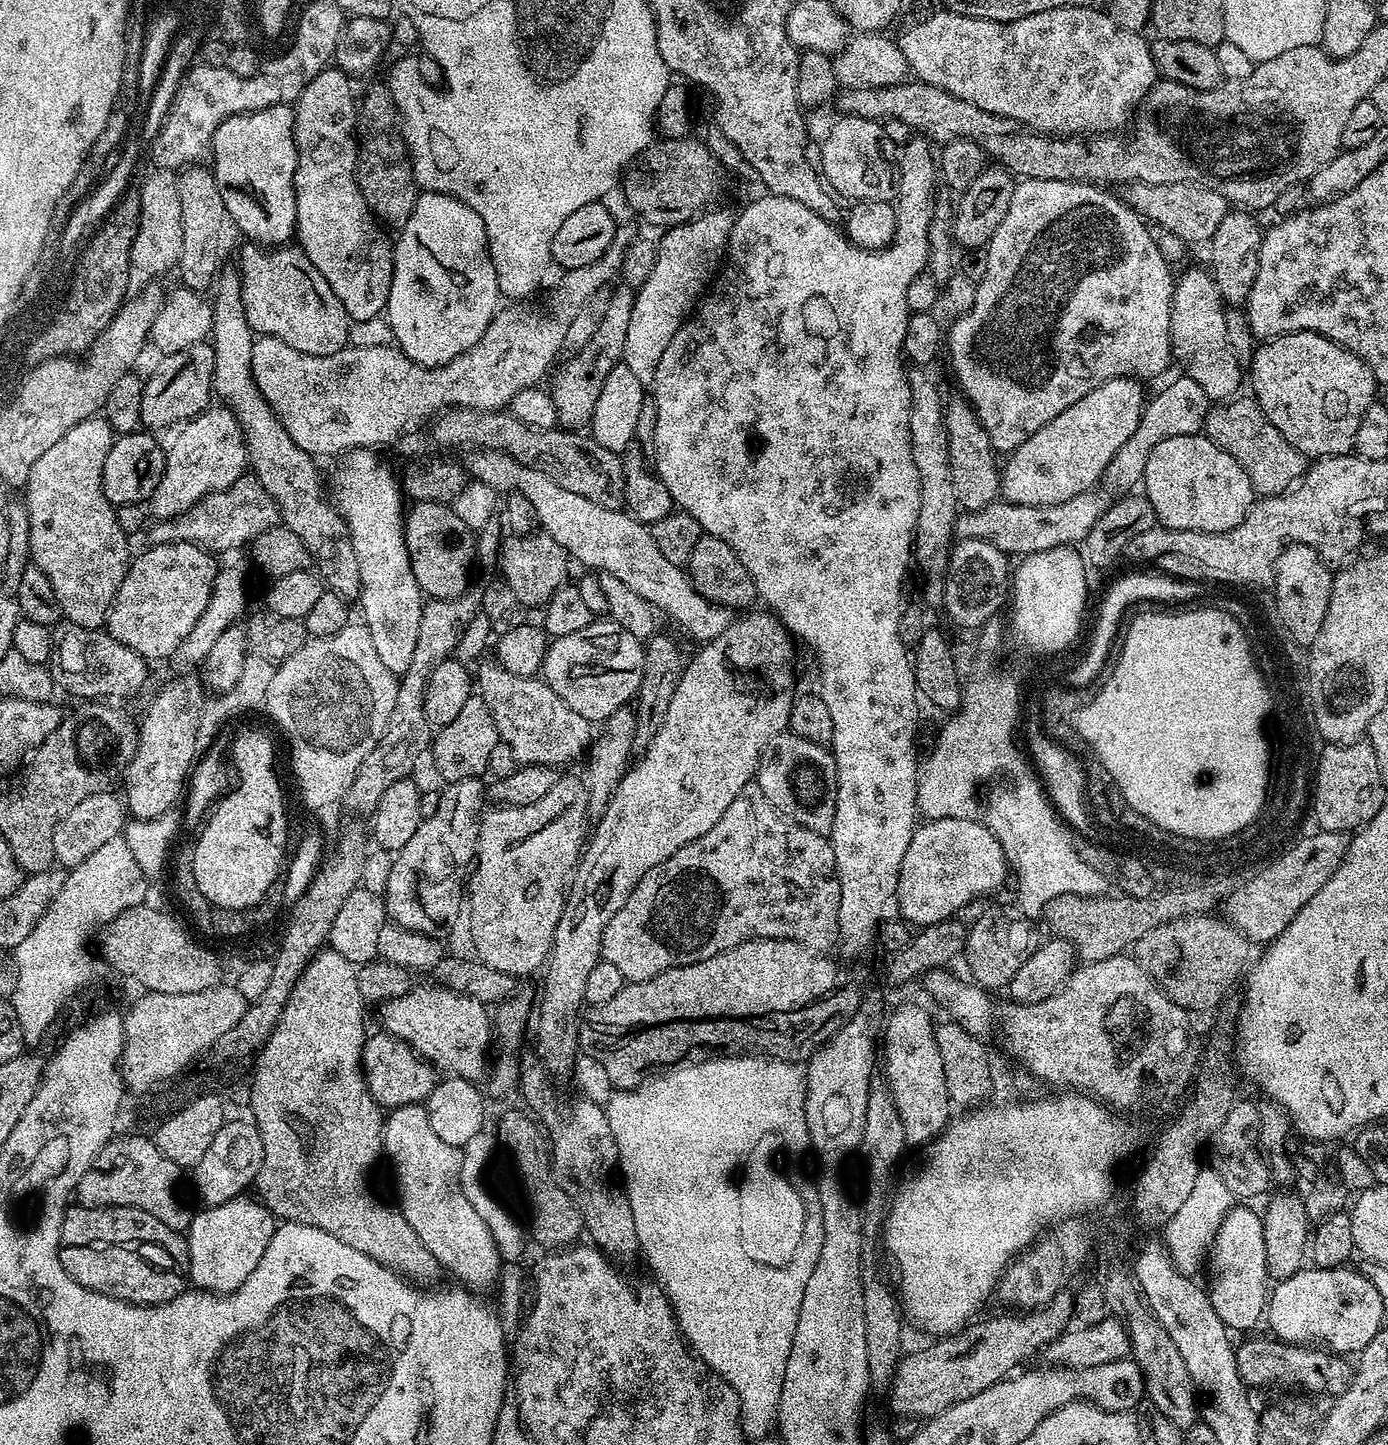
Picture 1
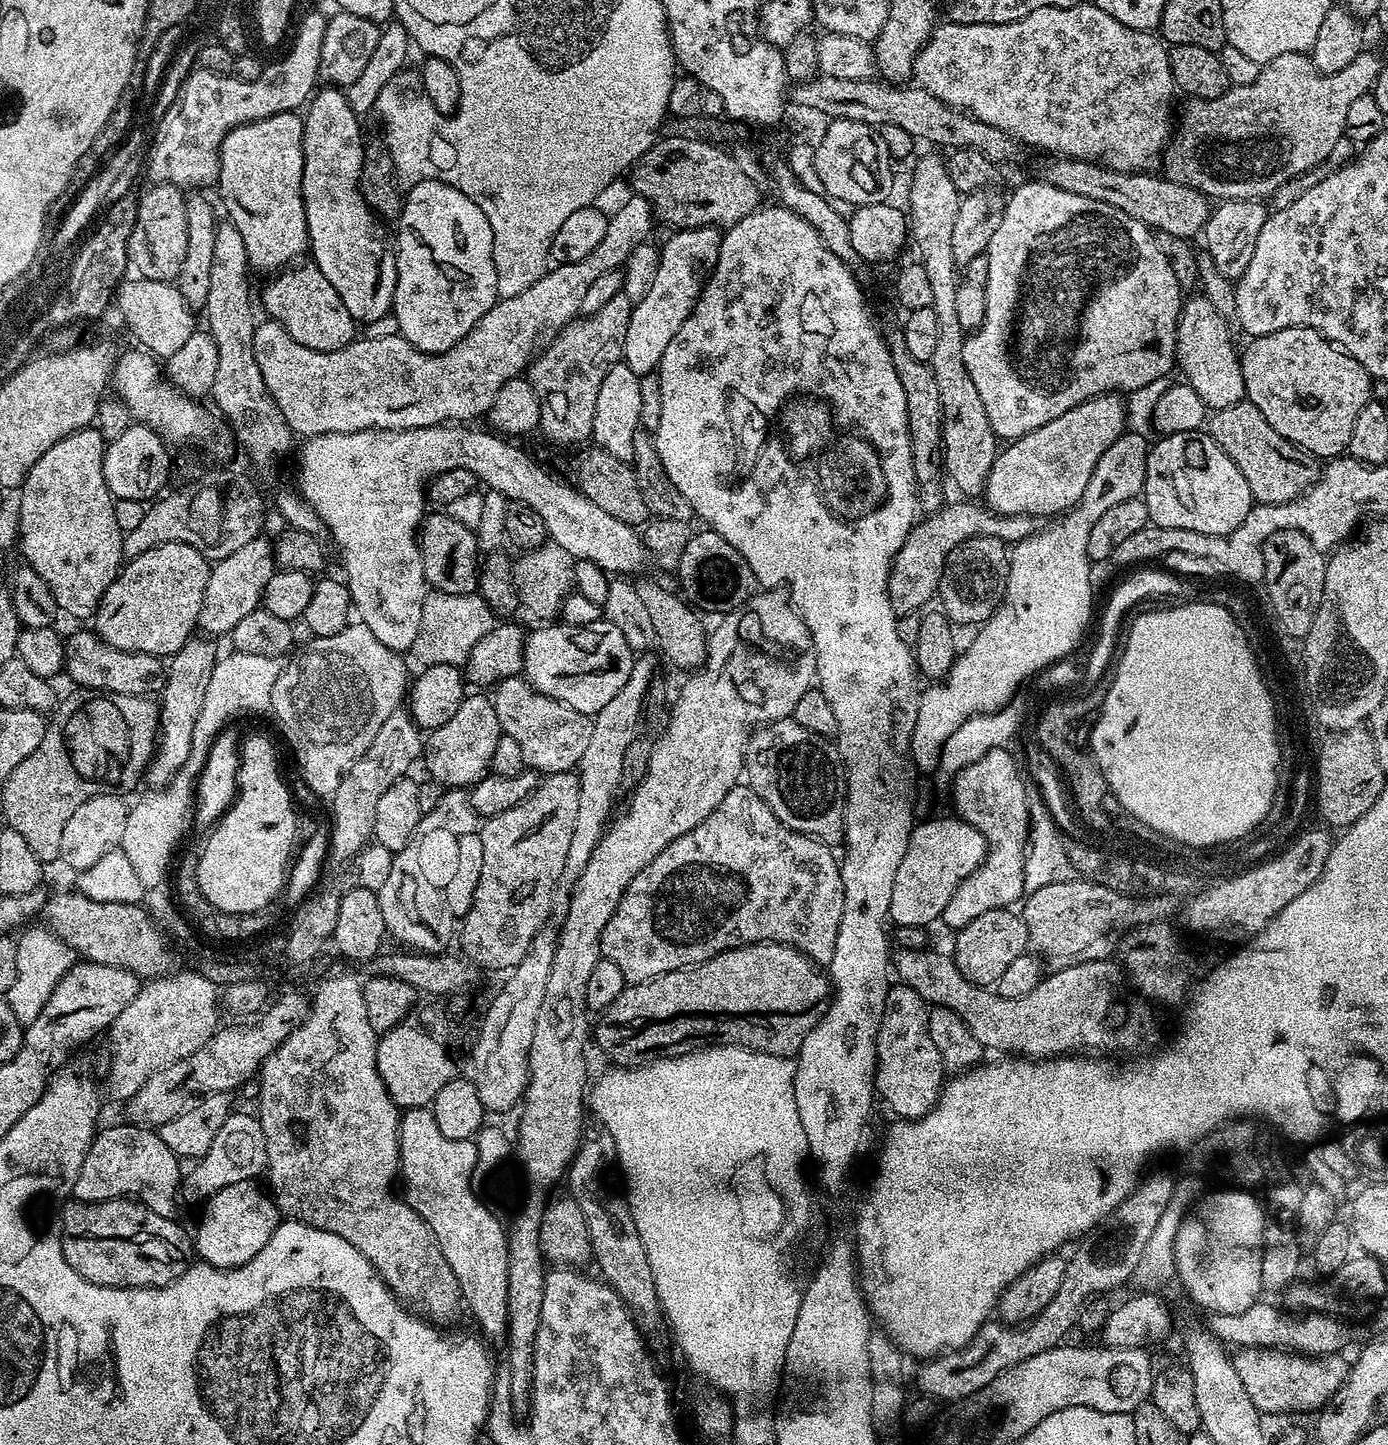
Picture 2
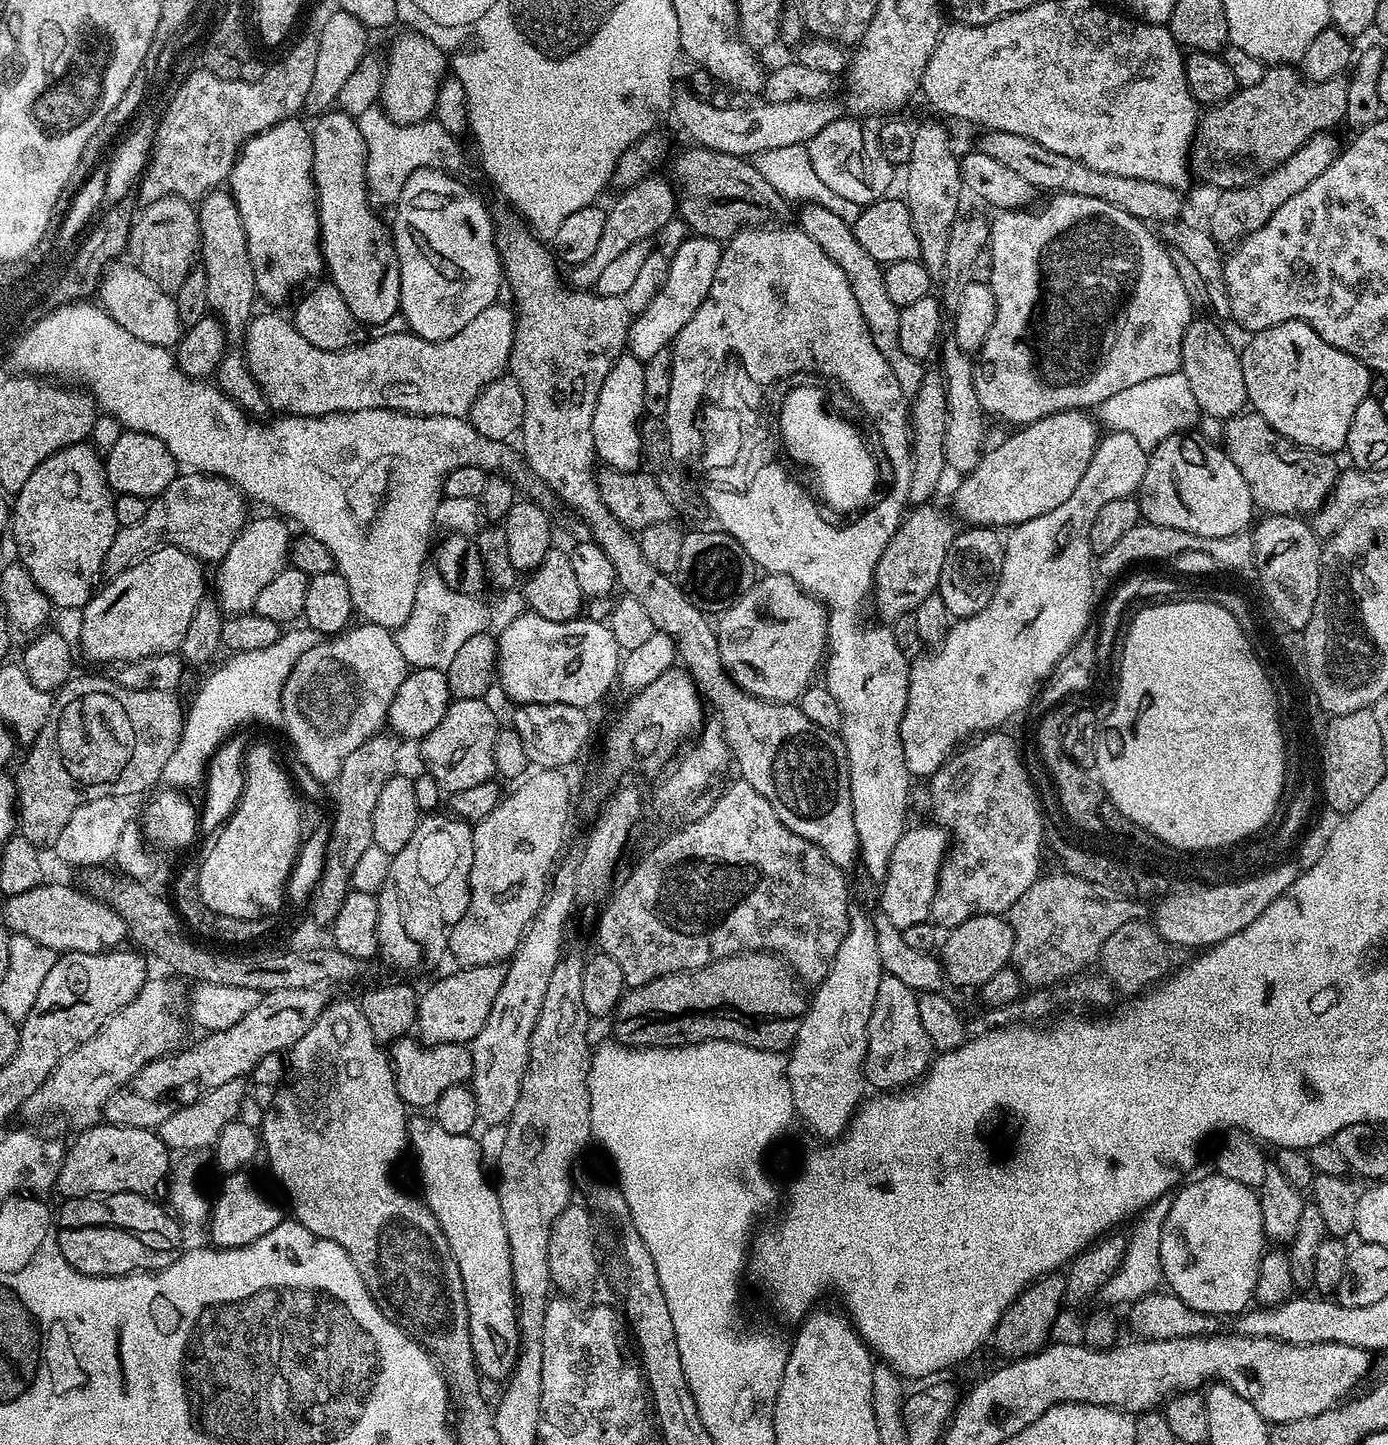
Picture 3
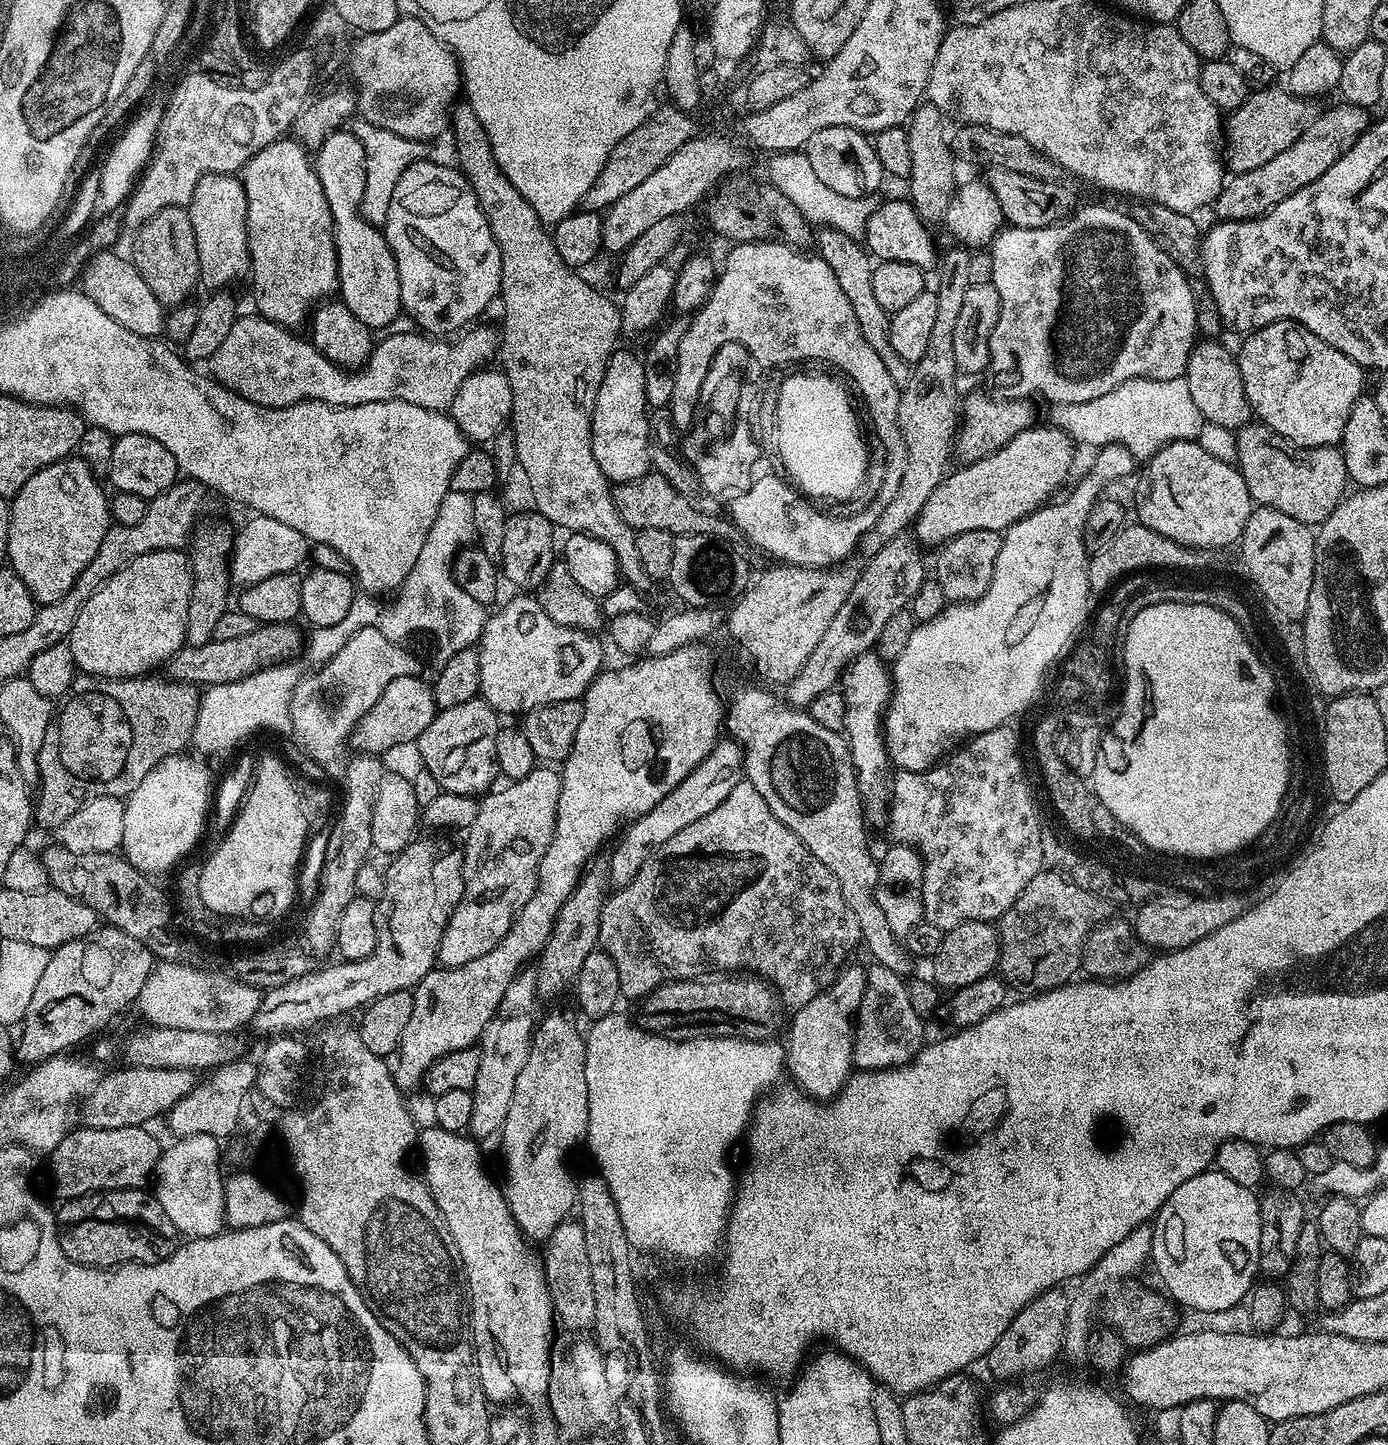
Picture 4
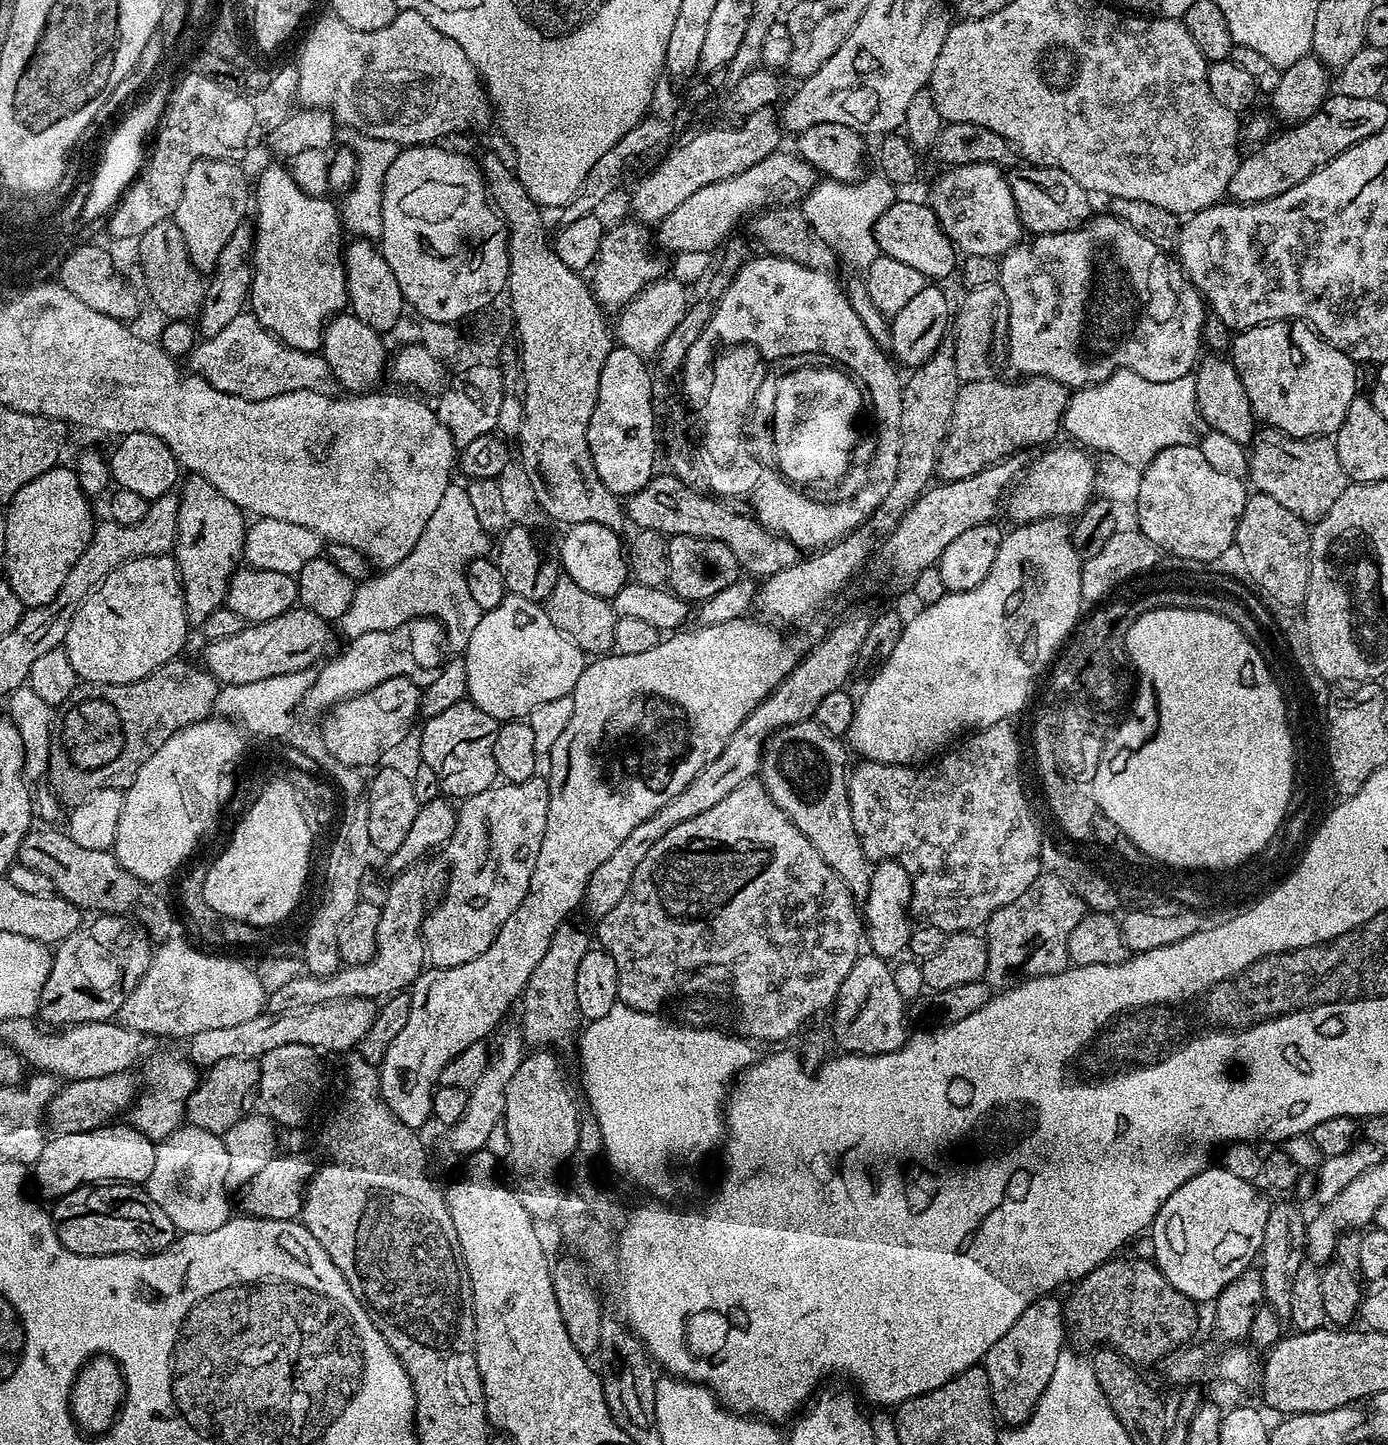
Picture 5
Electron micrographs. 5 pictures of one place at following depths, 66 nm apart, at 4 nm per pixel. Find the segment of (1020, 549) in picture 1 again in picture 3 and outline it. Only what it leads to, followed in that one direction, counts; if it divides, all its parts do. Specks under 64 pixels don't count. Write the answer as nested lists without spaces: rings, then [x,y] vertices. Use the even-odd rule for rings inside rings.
[[[929,502],[913,507],[900,521],[900,529],[890,538],[886,550],[882,550],[882,558],[878,558],[872,588],[876,592],[876,608],[881,621],[895,622],[902,614],[913,613],[920,602],[939,589],[942,562],[946,562],[958,524],[947,511],[944,513],[934,505]]]

